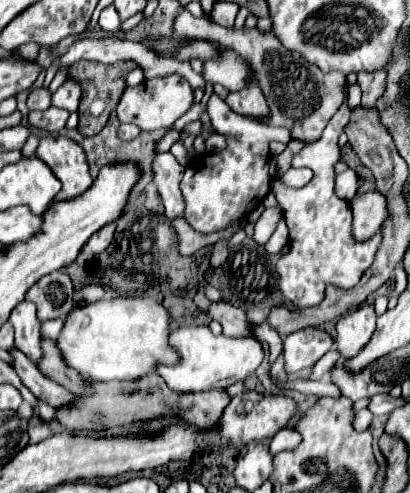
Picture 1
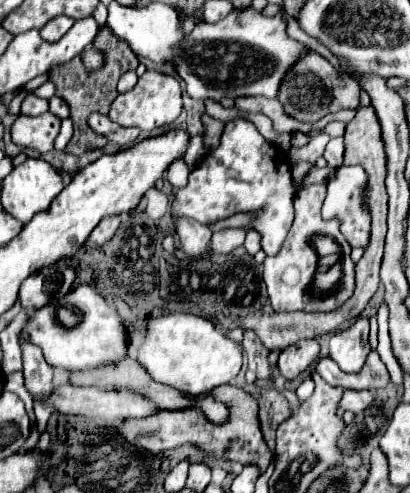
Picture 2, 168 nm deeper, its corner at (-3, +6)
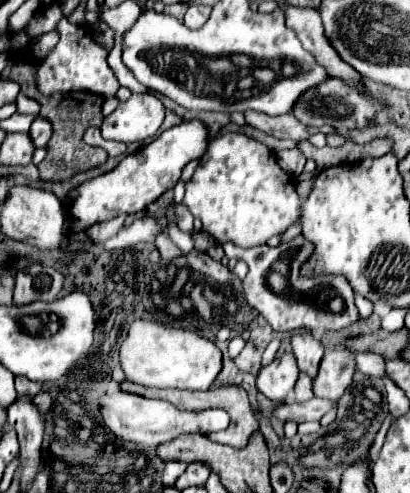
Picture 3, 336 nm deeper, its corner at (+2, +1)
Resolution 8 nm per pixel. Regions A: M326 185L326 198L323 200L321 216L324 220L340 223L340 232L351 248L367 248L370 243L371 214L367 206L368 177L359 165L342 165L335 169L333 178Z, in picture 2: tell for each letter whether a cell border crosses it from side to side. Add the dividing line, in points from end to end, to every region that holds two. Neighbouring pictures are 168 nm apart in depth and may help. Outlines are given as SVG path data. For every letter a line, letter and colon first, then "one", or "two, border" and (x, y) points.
A: one

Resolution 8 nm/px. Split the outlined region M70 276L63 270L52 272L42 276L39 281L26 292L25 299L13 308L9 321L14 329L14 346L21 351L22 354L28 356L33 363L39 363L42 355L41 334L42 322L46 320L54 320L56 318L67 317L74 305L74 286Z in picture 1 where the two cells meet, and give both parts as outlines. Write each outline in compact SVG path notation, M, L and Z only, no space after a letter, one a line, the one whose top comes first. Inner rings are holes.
M63 270L42 276L26 292L25 299L34 303L40 322L67 317L74 305L74 286Z
M24 299L13 308L9 321L14 329L14 346L21 351L22 354L28 356L33 363L39 363L42 355L41 334L42 322L36 315L36 307L34 303Z

